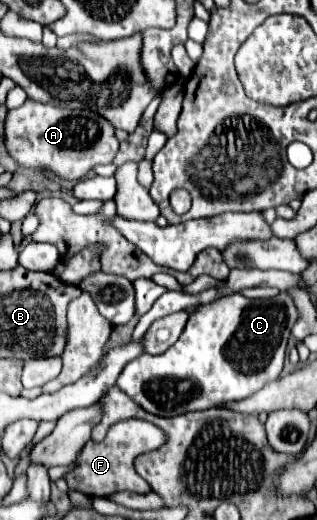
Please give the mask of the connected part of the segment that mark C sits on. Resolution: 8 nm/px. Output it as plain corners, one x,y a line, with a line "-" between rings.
240,293
226,295
214,303
198,307
190,315
180,339
168,351
156,357
140,355
132,359
122,369
116,385
144,411
160,417
174,417
188,411
204,411
230,401
246,399
248,395
260,391
260,387
264,387
272,379
280,377
286,357
286,345
296,319
300,319
300,311
288,293
278,293
272,299
246,299

